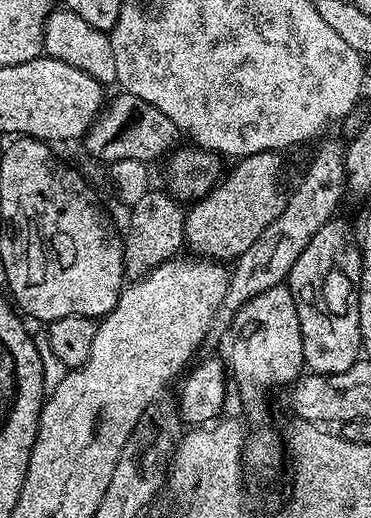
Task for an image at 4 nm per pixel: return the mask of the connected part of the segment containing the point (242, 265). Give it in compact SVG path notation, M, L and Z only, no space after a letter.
M328 140L317 148L312 161L308 164L308 169L304 172L305 180L293 192L291 189L290 195L285 199L282 214L278 214L278 218L274 218L274 222L270 222L270 226L266 226L266 230L262 230L261 236L251 244L250 250L246 250L246 254L242 254L231 265L226 298L223 306L216 312L214 321L217 329L224 328L227 324L229 327L235 321L237 310L246 306L246 302L250 302L250 298L262 294L262 290L270 290L274 286L284 284L294 262L298 262L298 254L302 254L302 250L306 250L306 242L310 242L310 238L314 234L318 234L318 230L322 230L322 226L327 220L331 220L337 215L336 207L340 204L340 198L346 194L345 149L345 145L336 140Z

